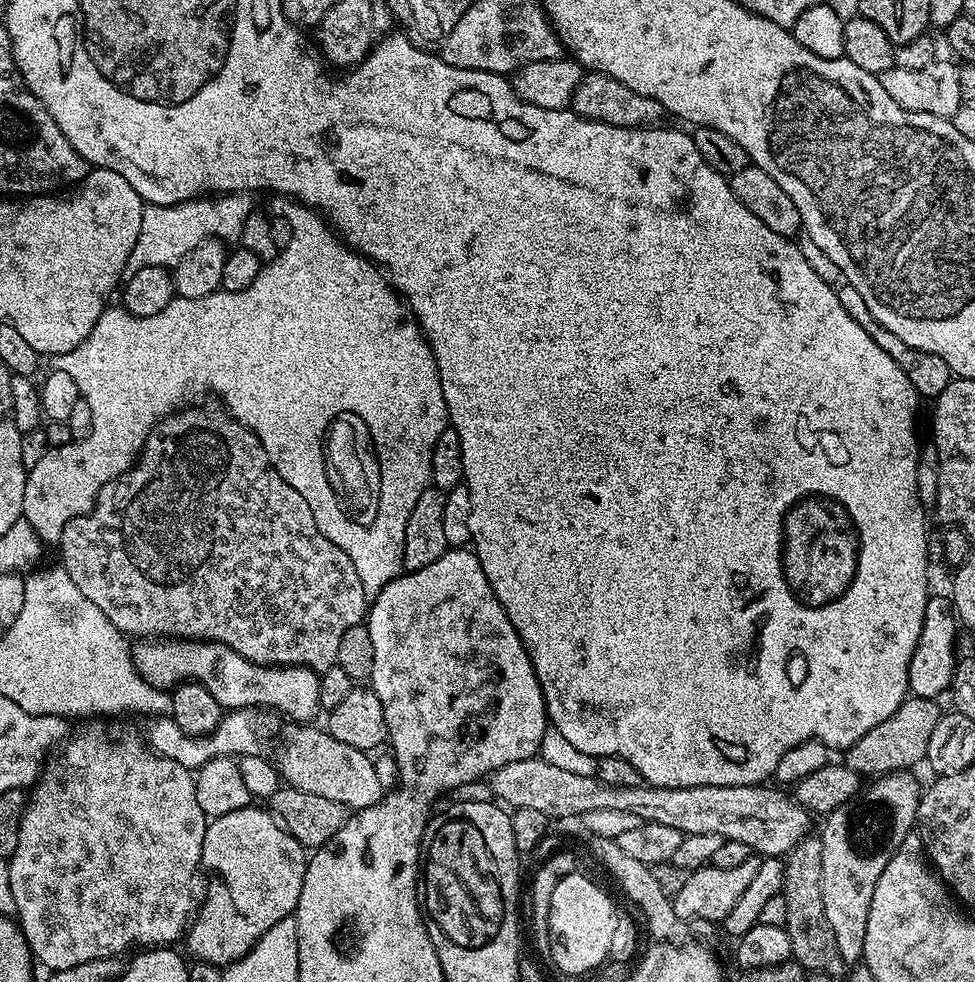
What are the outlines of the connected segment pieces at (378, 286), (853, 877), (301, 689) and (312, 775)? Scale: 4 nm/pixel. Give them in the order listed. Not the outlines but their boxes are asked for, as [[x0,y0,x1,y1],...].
[[22,202,450,593],[818,770,922,966],[130,638,322,722],[274,726,386,810]]

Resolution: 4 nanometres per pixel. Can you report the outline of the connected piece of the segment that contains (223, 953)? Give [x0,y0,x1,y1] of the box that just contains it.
[186,806,309,966]

